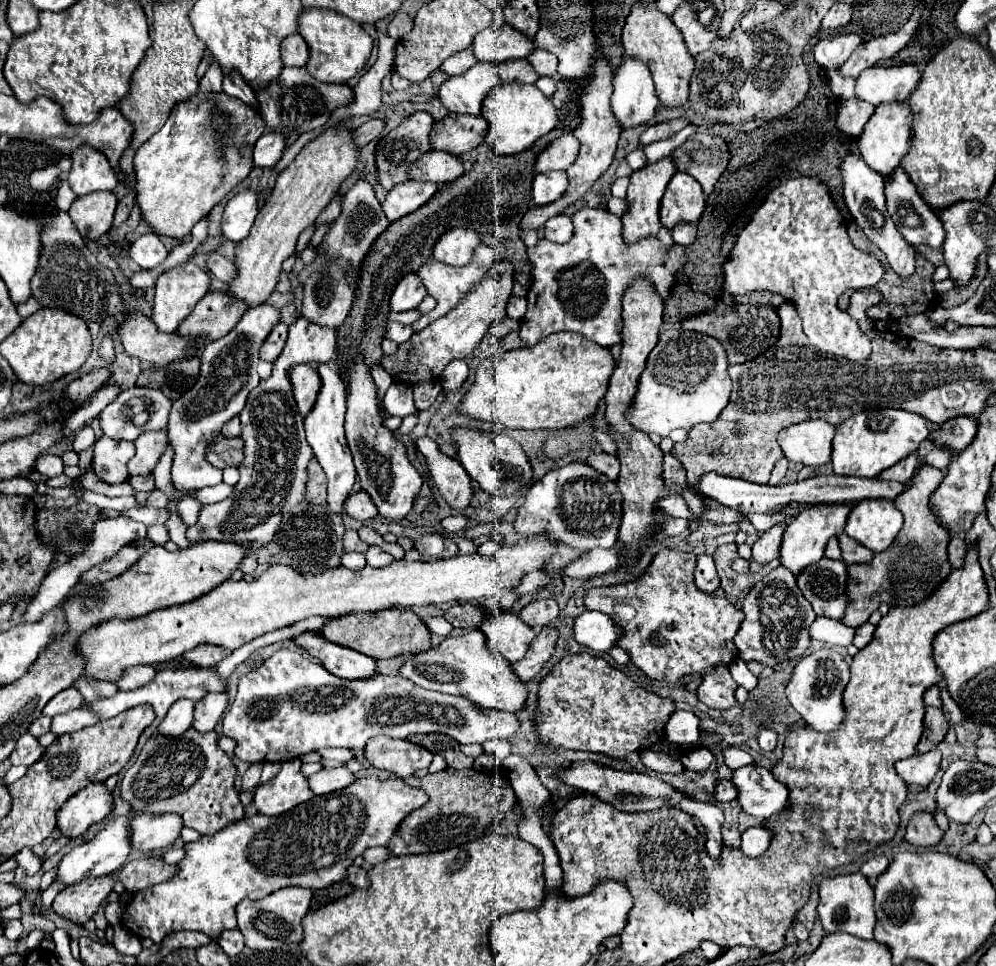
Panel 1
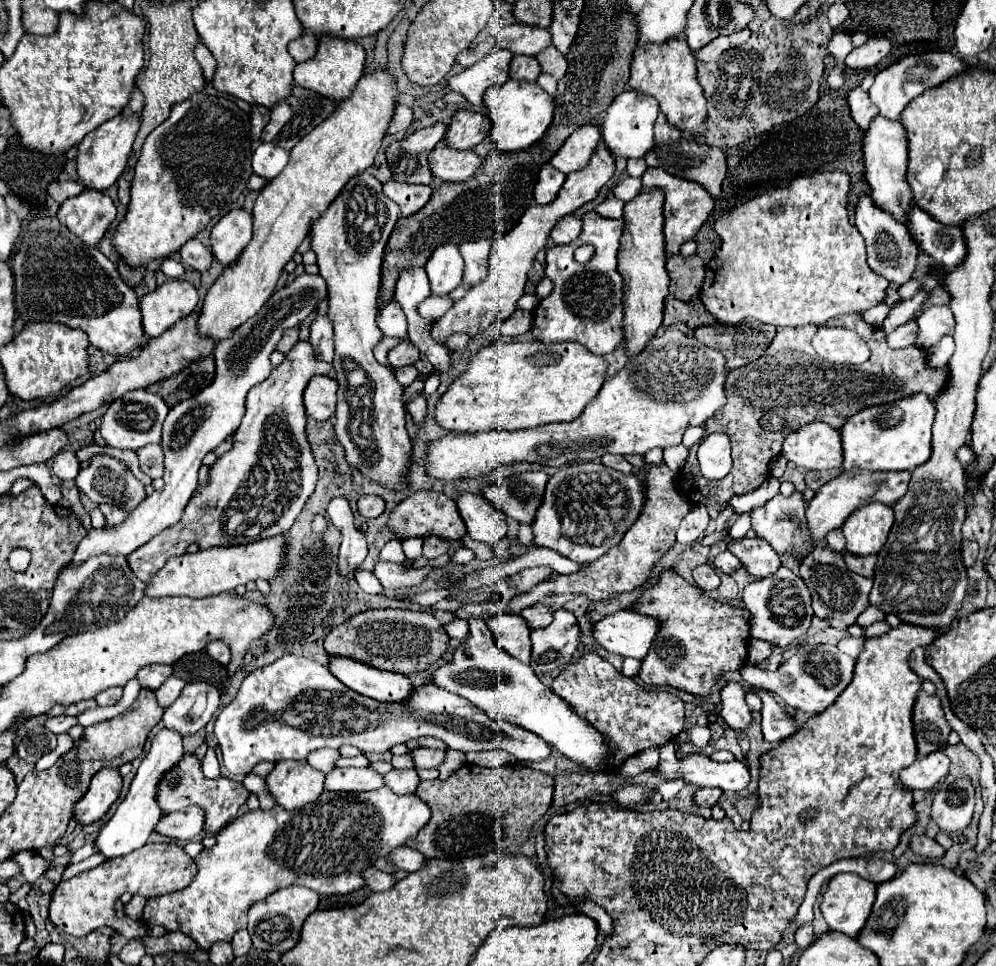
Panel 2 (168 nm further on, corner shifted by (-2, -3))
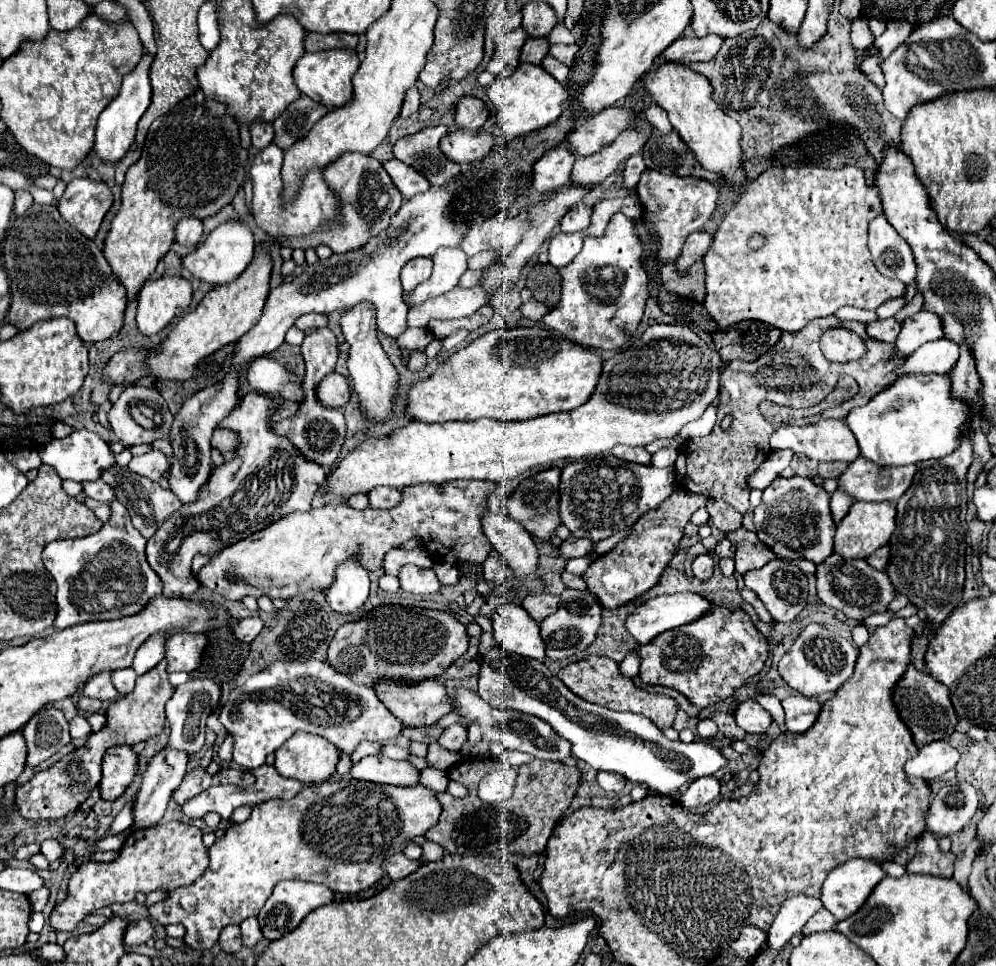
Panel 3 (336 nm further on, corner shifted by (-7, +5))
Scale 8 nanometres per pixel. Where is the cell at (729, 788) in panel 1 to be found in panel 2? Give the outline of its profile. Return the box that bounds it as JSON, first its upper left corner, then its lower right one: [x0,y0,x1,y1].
[695,788,721,806]

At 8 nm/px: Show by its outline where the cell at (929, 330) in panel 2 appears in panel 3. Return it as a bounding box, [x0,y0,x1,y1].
[892,310,942,358]

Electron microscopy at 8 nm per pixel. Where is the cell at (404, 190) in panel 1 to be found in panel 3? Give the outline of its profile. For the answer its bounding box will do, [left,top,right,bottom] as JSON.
[384,158,430,200]

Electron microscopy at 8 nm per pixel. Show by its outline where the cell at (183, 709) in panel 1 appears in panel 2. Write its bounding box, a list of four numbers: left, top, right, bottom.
[95,728,183,860]

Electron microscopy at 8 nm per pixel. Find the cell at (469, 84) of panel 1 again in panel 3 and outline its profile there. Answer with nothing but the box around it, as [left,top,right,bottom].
[486,26,528,76]

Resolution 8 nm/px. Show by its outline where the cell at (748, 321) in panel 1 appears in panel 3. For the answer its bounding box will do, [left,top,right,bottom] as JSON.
[712,320,782,362]

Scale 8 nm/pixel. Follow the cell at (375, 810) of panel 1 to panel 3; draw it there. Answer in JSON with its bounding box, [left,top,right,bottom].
[148,778,442,950]

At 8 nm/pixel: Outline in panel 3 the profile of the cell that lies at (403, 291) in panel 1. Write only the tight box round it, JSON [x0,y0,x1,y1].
[400,258,432,290]

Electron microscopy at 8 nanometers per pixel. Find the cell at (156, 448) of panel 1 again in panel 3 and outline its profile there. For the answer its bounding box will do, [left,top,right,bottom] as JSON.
[128,450,168,482]

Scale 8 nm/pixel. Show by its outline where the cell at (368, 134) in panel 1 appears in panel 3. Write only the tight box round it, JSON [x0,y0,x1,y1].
[400,86,420,118]

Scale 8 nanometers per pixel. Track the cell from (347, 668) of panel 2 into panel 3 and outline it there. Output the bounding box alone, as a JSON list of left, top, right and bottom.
[376,680,452,728]

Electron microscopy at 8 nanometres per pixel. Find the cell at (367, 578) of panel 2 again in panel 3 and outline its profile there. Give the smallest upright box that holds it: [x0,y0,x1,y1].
[380,574,400,594]

